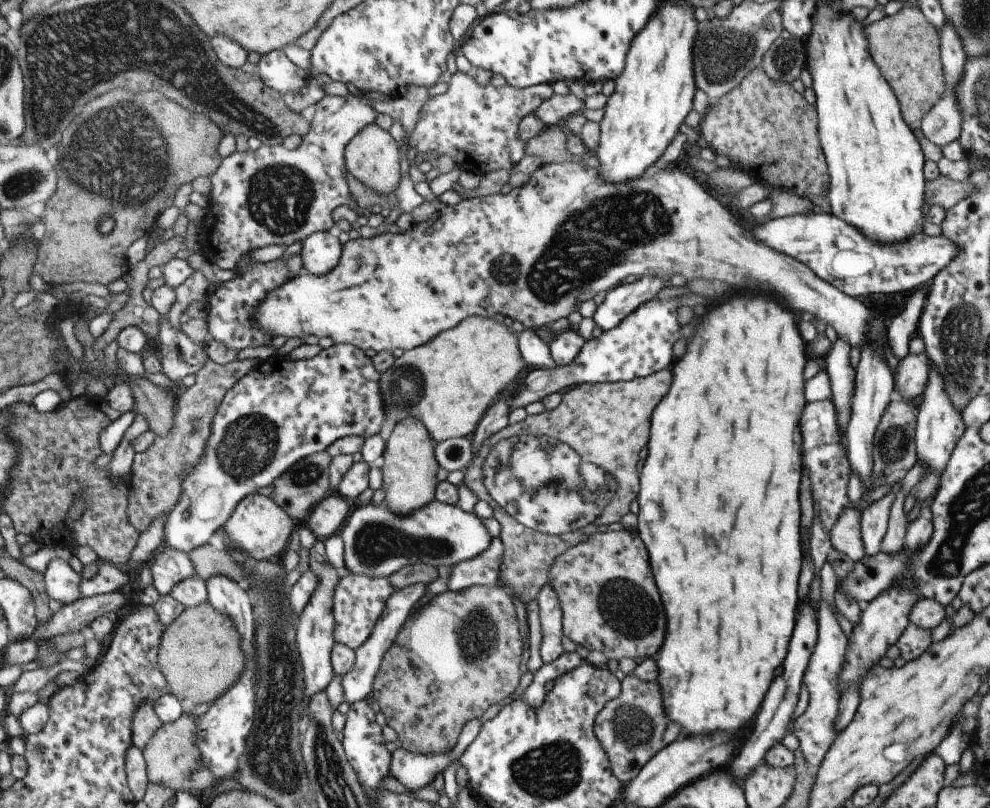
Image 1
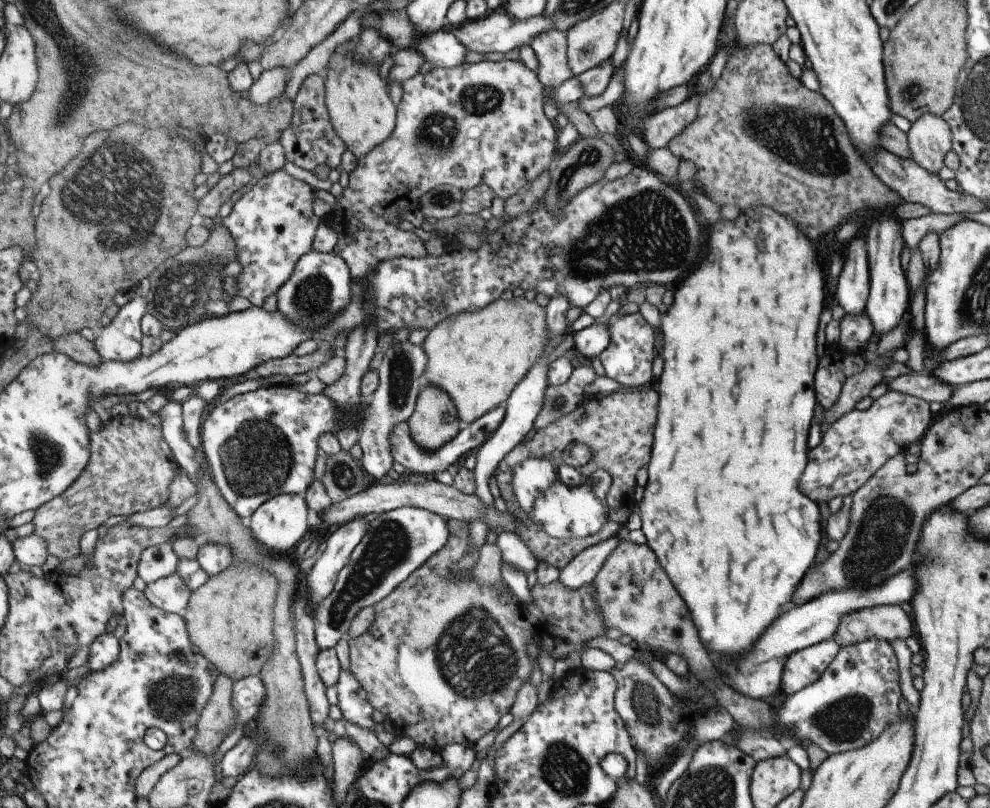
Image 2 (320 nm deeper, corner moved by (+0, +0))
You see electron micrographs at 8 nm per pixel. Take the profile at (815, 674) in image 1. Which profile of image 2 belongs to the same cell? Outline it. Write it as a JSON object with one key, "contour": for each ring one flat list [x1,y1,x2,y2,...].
{"contour":[[827,639,793,652,791,660,785,660,780,690,789,696,813,684,839,649,840,646,833,639]]}

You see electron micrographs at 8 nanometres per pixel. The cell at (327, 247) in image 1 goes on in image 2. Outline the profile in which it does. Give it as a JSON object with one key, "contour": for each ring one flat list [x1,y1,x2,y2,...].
{"contour":[[311,251,299,260,291,278,277,291,277,309,307,331,324,329,350,303,353,280,346,262,334,252]]}

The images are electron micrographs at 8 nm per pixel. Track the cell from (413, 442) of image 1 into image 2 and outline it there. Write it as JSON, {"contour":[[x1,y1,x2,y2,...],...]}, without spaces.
{"contour":[[432,384,419,391,413,412,406,422,412,441,426,452,442,447,461,430,451,397]]}

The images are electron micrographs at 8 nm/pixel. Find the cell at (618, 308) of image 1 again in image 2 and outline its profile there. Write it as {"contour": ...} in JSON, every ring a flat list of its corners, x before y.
{"contour":[[593,323,580,331,572,334,573,345,571,350,574,355,570,357,573,361,584,358,591,360,597,358,608,343,608,324,596,325]]}

